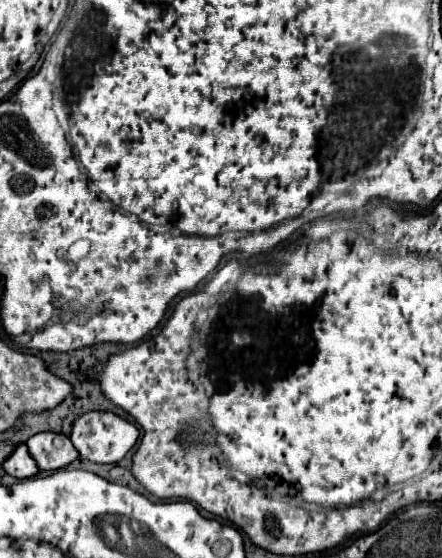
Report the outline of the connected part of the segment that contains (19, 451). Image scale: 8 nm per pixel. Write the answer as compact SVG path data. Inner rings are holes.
M24 443L14 449L14 453L2 463L2 467L4 467L4 471L8 475L12 475L16 479L28 479L28 477L32 477L32 475L38 473L38 465L30 457L30 453L28 453L28 449L26 449Z

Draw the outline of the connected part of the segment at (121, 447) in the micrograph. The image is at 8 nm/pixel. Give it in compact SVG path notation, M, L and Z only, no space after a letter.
M92 411L74 421L70 439L82 459L88 459L94 463L118 463L134 447L138 439L138 429L134 423L128 423L126 419L120 419L114 413Z

